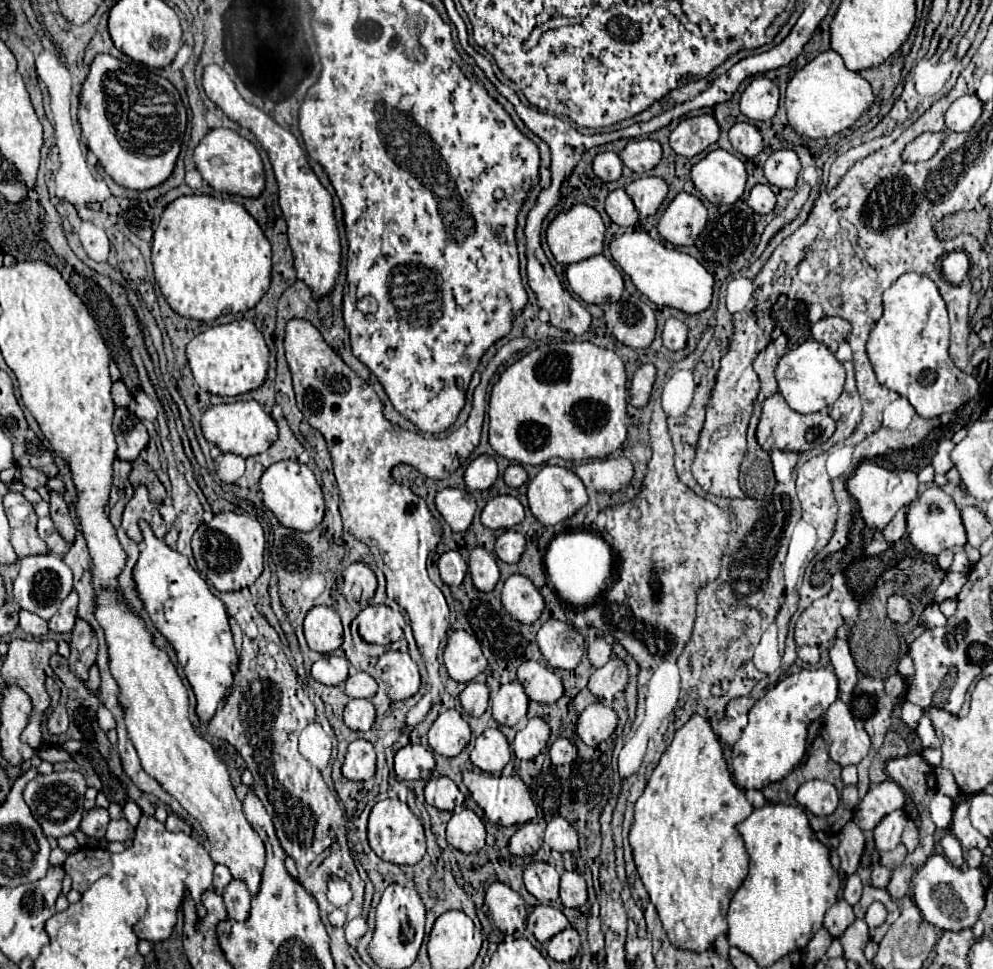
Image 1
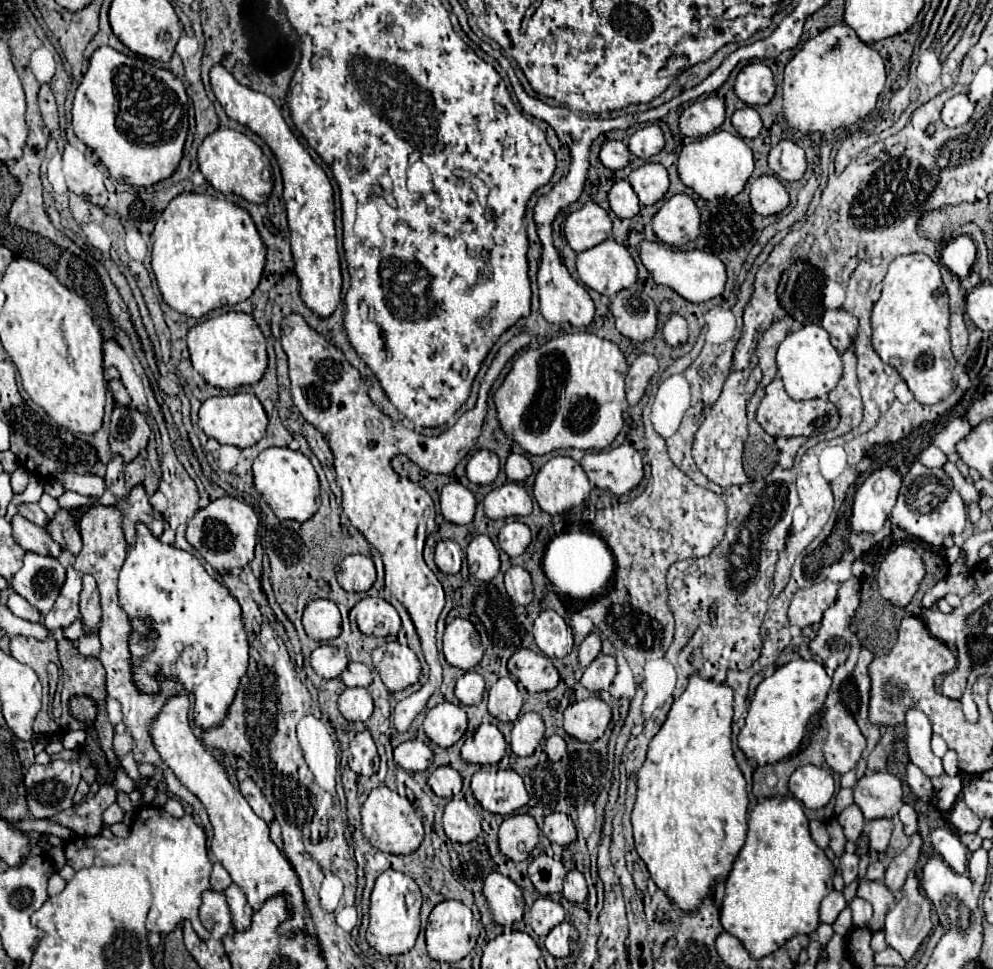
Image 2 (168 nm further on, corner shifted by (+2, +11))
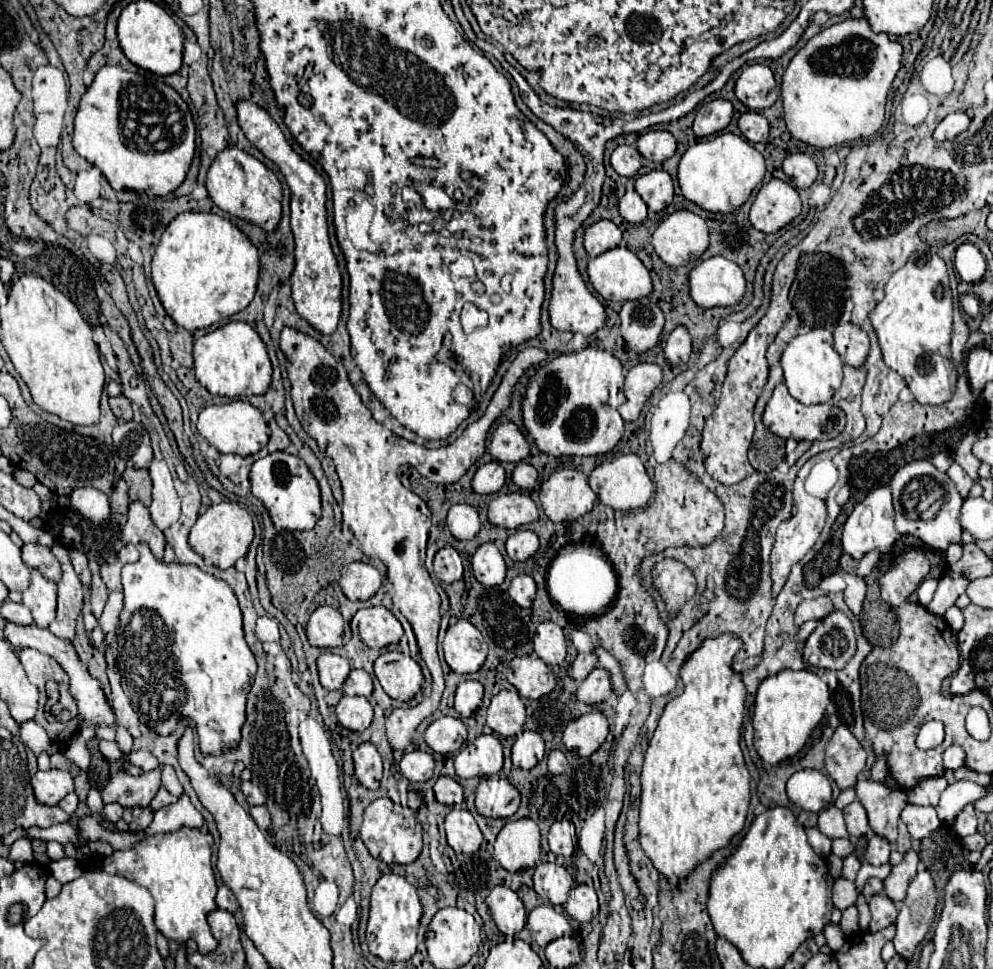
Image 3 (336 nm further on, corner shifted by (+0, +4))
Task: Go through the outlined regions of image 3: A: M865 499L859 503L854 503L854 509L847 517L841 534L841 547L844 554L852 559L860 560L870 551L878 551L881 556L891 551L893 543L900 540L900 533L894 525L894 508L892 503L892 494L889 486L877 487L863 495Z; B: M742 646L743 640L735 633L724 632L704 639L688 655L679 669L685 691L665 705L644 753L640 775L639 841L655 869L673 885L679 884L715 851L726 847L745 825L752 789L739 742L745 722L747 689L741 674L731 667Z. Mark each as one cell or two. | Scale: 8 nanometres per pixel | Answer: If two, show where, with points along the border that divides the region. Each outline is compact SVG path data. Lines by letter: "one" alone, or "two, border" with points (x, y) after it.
A: one
B: one

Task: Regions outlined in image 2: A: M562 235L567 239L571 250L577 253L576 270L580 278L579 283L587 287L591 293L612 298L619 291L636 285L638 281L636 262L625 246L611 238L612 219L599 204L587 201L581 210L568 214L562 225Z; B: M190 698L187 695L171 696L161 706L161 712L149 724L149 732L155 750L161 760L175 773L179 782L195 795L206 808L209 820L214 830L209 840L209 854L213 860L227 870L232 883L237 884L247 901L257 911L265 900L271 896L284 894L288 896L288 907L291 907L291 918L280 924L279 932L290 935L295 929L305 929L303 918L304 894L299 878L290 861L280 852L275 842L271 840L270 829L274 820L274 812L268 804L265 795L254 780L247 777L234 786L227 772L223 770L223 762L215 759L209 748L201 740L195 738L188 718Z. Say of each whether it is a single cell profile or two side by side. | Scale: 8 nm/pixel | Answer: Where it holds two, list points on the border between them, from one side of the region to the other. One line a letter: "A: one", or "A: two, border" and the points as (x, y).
A: two, border (610, 238), (593, 245), (577, 253)
B: two, border (238, 787), (237, 789), (248, 805), (268, 824)

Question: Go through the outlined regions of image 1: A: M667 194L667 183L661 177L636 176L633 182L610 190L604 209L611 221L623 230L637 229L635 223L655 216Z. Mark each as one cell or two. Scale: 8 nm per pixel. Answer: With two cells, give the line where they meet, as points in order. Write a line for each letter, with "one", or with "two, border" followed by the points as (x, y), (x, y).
A: two, border (623, 186), (632, 203), (641, 219)

